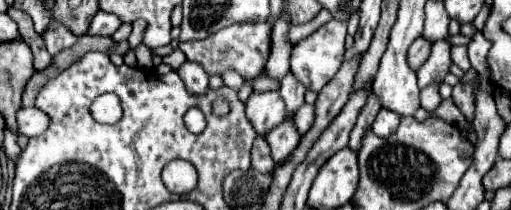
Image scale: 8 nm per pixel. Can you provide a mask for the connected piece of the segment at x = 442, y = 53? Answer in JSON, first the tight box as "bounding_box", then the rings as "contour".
{"bounding_box":[416,41,452,87],"contour":[[[436,41],[432,45],[432,53],[426,59],[426,63],[420,67],[420,71],[416,73],[418,77],[418,85],[426,87],[430,83],[440,83],[444,79],[444,75],[450,71],[452,67],[452,55],[450,55],[450,45],[446,41]]]}

